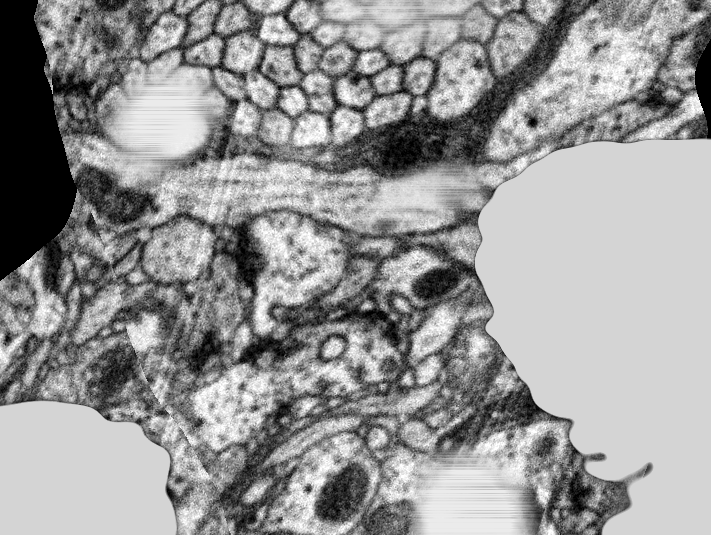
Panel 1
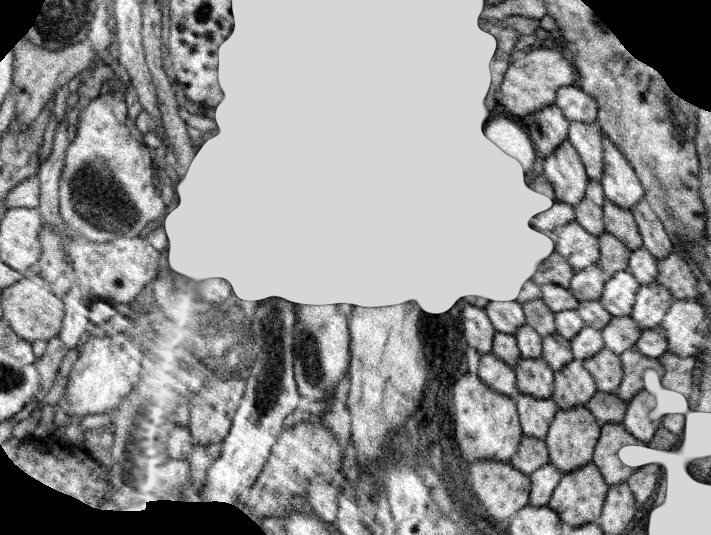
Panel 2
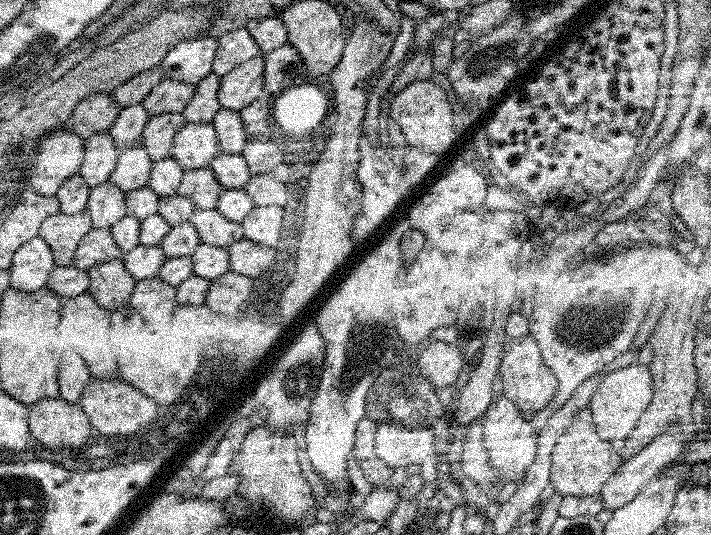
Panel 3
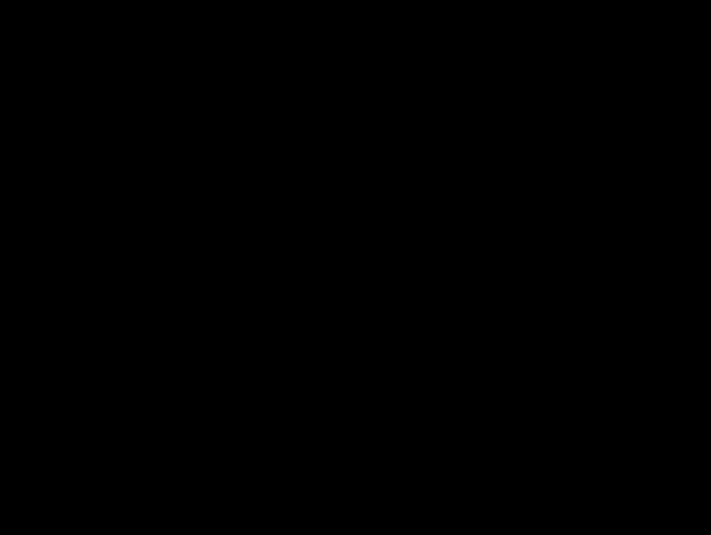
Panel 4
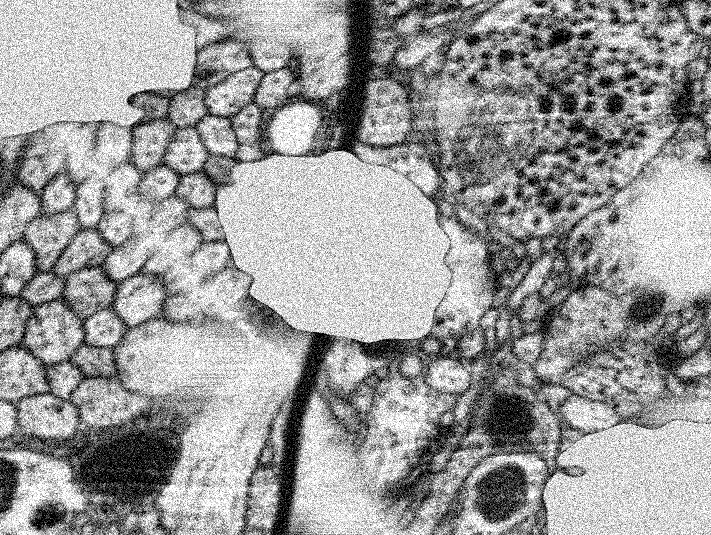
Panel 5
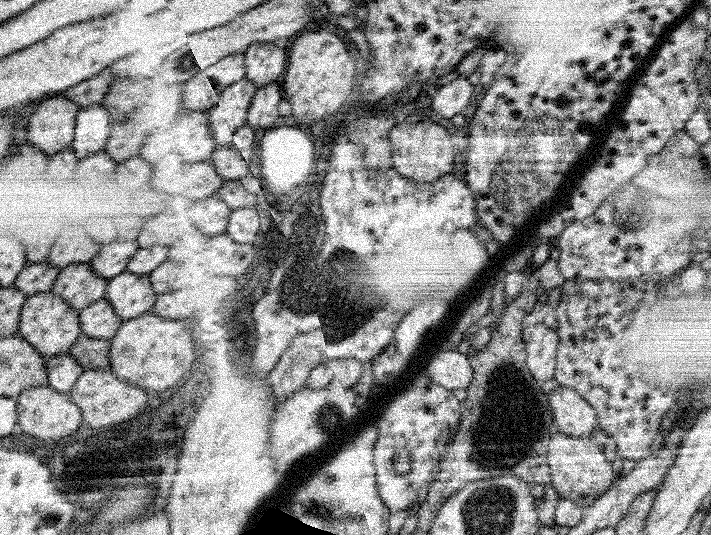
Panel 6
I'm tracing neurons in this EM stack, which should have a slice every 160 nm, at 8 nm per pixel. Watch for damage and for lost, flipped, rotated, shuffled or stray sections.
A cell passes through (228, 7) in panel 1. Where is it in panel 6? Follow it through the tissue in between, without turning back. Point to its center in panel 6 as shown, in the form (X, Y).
(123, 144)

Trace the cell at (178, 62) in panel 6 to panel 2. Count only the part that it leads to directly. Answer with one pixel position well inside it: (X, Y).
(587, 143)

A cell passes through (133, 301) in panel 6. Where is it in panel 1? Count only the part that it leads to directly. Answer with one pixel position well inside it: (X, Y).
(401, 45)

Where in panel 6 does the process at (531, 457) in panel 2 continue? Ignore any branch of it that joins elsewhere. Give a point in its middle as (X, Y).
(91, 352)

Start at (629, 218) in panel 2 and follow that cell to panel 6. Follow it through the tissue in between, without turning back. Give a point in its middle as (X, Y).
(126, 94)

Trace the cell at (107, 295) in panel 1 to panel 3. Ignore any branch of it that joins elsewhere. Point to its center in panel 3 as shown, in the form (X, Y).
(485, 16)

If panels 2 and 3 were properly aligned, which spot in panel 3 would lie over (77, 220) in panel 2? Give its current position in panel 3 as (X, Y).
(594, 353)

